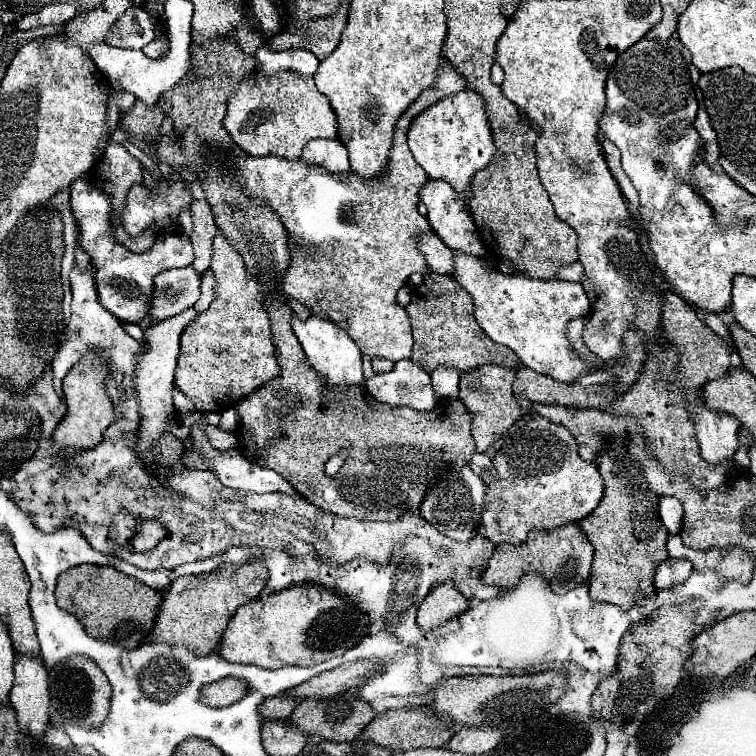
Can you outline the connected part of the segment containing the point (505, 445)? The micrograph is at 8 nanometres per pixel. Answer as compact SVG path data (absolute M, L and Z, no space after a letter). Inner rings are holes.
M539 414L521 416L503 436L501 450L493 458L497 480L487 486L483 524L485 536L495 542L521 544L531 528L553 530L589 516L601 496L603 478L593 462L579 456L571 432Z

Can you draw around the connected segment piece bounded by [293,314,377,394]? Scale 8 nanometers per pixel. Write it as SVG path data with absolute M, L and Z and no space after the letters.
M293 316L293 332L299 338L307 360L311 362L311 366L327 380L329 386L351 386L357 384L361 386L363 382L373 382L373 384L365 384L365 388L369 388L369 392L377 392L377 374L373 374L371 378L363 378L363 370L361 370L361 350L359 346L347 336L345 330L341 330L335 322L327 320L325 316L309 316L305 322Z

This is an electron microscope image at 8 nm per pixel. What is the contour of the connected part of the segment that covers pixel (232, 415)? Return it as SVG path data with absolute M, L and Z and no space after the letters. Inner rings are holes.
M229 408L221 414L221 424L219 428L225 430L225 432L235 432L239 426L239 416L237 416L237 410L235 408Z

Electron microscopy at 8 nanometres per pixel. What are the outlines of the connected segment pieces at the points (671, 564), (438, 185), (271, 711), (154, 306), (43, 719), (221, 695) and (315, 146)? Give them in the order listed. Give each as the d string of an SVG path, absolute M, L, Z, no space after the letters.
M667 556L657 566L655 588L671 588L671 586L679 584L681 580L687 580L687 576L689 576L691 570L693 570L693 566L691 566L689 560L679 560L679 558Z
M429 180L423 190L419 192L421 202L425 202L427 206L427 220L433 228L433 232L441 238L441 242L445 246L453 246L453 248L461 248L469 254L475 256L485 256L485 248L483 248L483 240L477 236L475 232L475 224L469 216L469 212L465 210L465 204L457 198L457 194L453 192L453 188L449 188L449 184L445 184L445 180Z
M287 692L287 694L265 700L263 706L261 706L261 714L267 720L271 720L271 718L289 718L289 714L293 712L293 706L297 702L299 702L299 698L295 698L293 694Z
M193 266L165 270L155 276L155 294L151 302L151 316L155 320L171 318L199 300L201 274Z
M17 654L13 672L15 682L9 692L9 702L17 710L19 728L25 734L41 738L49 722L47 668L39 656Z
M225 678L203 688L201 700L209 706L229 706L249 694L249 686L239 678Z
M311 140L301 154L305 164L323 166L329 172L349 172L347 148L339 140Z

